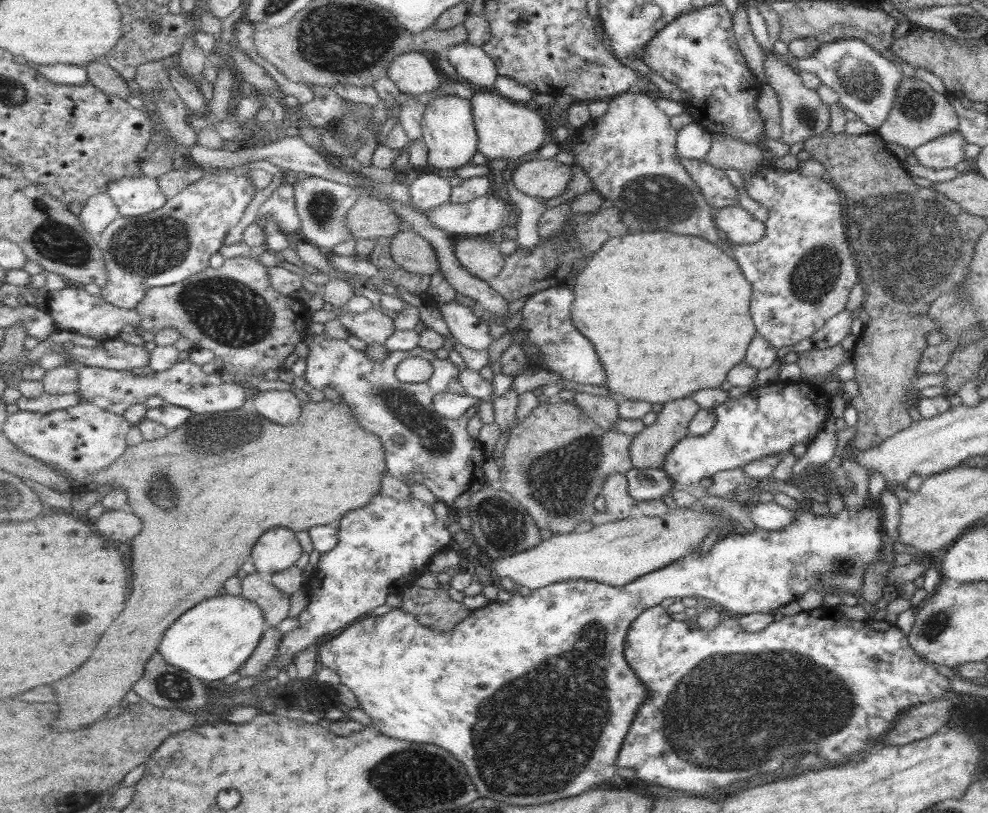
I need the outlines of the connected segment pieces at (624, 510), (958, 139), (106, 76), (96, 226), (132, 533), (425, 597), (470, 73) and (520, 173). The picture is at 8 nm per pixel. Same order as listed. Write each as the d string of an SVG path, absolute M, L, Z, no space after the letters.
M613 474L602 494L607 501L606 510L612 520L630 519L636 498L630 494L630 481L627 474Z
M953 130L950 134L939 136L909 152L917 158L922 166L943 170L944 168L954 168L958 162L966 159L966 146L968 143L962 139L961 132Z
M103 60L88 63L86 67L89 70L90 82L95 83L96 86L107 91L108 94L118 95L123 99L135 96L129 85L129 80Z
M110 193L97 194L89 198L80 214L87 231L96 238L122 216L120 207Z
M107 510L94 524L101 534L119 542L131 542L144 528L144 521L131 510Z
M412 584L401 595L401 610L439 631L454 630L456 625L475 614L475 610L470 610L462 601L457 602L448 595L447 586L440 585L436 589L430 589Z
M469 41L446 52L459 77L470 81L478 90L494 90L499 66L484 47Z
M533 156L521 161L512 177L519 190L546 200L566 193L574 178L574 164L566 165L552 158L541 160Z

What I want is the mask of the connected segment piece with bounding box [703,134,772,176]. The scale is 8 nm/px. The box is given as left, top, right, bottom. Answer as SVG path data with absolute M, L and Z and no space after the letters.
M712 134L711 149L703 160L724 170L734 168L742 176L763 164L772 163L762 154L763 150L754 143L740 141L732 135Z

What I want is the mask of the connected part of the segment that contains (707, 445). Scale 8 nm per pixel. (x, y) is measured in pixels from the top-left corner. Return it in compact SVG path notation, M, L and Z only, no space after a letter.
M780 384L765 385L754 390L754 398L744 396L740 400L729 399L720 404L713 411L715 412L715 425L704 435L694 436L690 435L680 441L668 457L668 464L666 465L666 472L668 475L676 480L679 484L687 487L700 485L700 480L704 478L711 478L714 474L720 473L724 470L741 469L748 462L759 461L762 457L768 455L782 455L790 453L794 444L805 444L808 446L821 429L826 418L826 408L816 406L812 400L802 398L800 386L780 386Z

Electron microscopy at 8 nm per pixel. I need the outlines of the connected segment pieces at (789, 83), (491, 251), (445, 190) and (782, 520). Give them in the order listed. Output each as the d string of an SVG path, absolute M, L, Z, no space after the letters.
M765 50L764 72L765 82L776 91L779 100L782 128L779 140L782 143L791 147L798 142L822 134L829 128L829 105L821 101L816 89L802 84L799 73L794 68L776 58L772 51Z
M455 237L460 262L476 276L490 281L503 272L507 261L500 247L488 237Z
M419 171L410 180L410 194L415 206L422 210L431 210L446 204L453 197L452 182L432 171Z
M774 501L748 505L748 515L756 527L764 530L778 530L793 521L793 512Z

